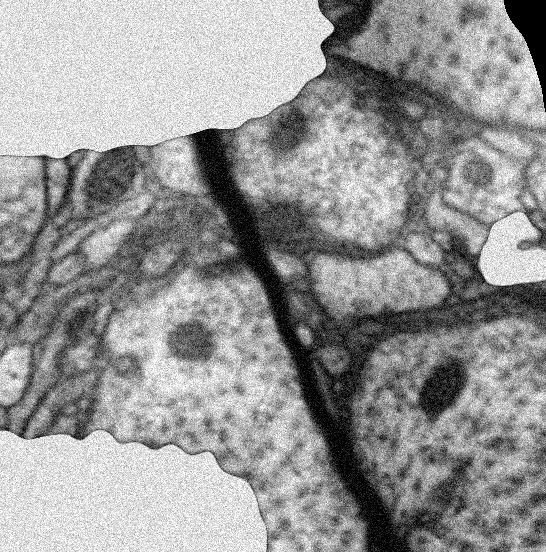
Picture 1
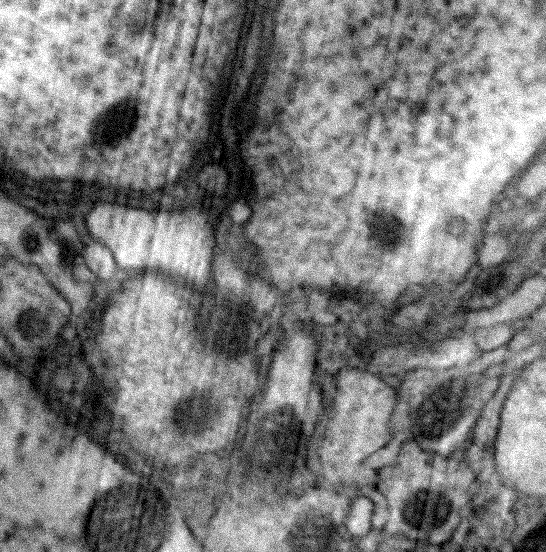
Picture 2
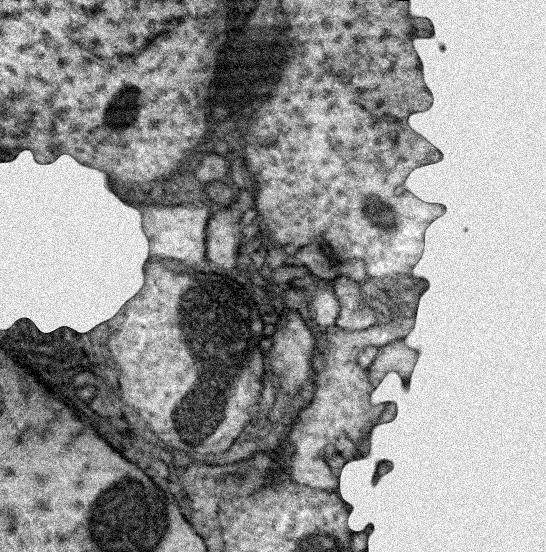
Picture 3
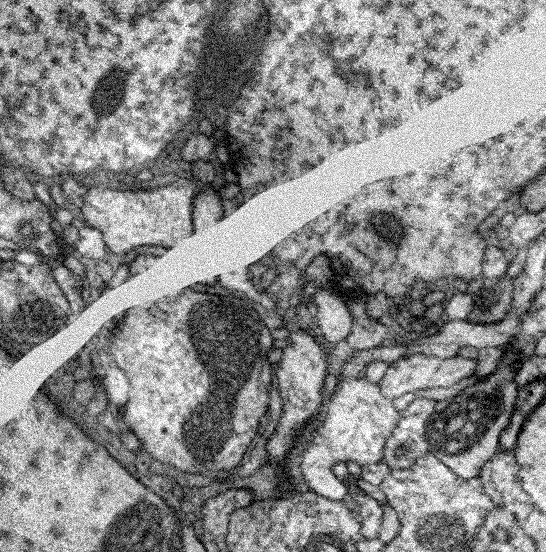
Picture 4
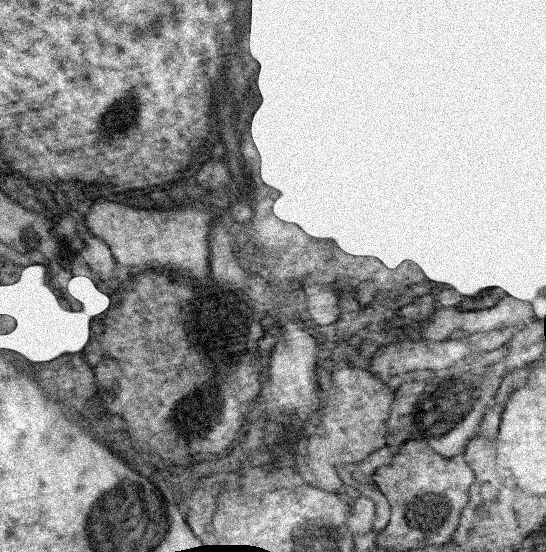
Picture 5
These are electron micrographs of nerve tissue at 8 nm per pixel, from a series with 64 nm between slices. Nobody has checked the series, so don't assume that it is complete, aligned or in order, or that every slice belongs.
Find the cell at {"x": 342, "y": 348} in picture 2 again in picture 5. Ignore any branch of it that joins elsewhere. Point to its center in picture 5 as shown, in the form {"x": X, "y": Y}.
{"x": 351, "y": 324}

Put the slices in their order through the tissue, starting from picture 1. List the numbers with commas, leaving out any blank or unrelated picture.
1, 2, 5, 4, 3

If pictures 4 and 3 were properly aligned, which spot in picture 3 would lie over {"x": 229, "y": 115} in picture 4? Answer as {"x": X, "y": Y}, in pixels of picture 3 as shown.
{"x": 244, "y": 138}

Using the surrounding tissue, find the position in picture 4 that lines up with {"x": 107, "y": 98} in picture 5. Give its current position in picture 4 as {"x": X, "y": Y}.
{"x": 94, "y": 79}

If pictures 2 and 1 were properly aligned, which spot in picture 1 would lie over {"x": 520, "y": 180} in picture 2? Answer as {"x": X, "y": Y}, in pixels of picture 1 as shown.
{"x": 76, "y": 429}

